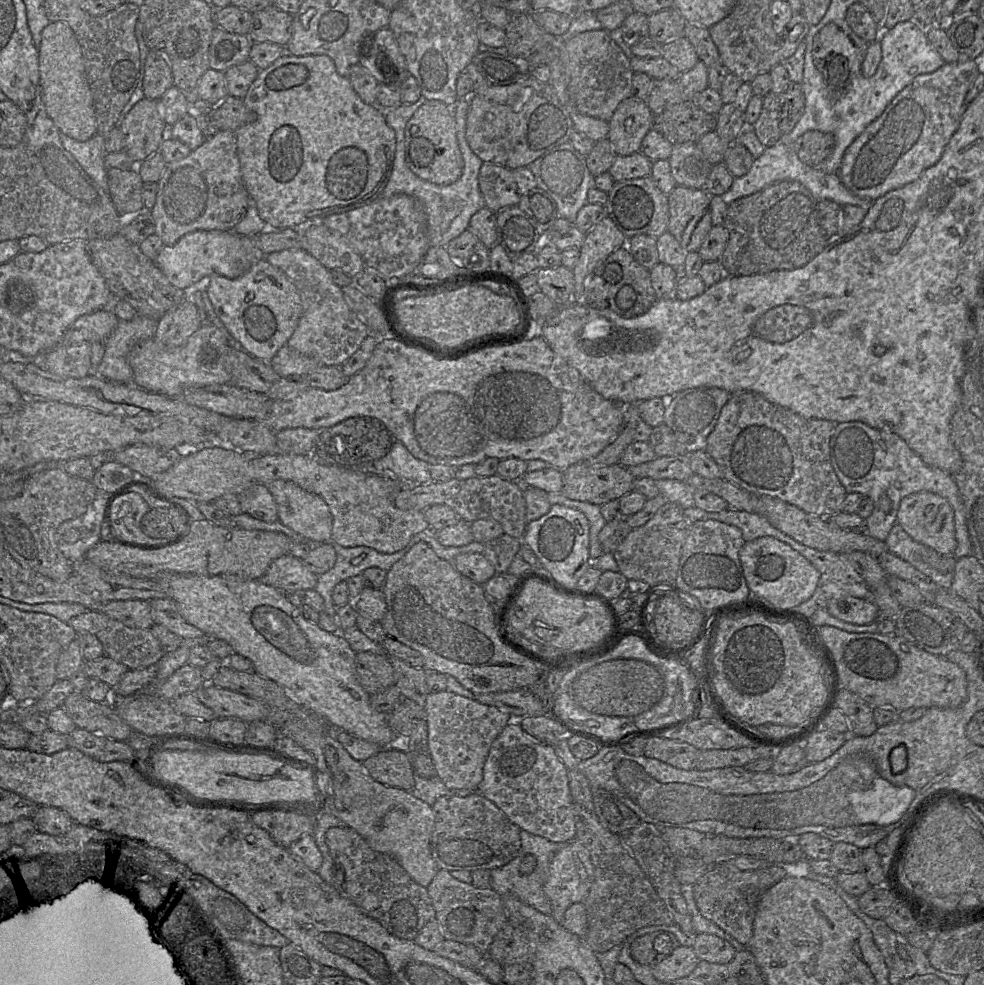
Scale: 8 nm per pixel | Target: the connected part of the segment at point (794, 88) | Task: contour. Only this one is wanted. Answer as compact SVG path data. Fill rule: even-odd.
M792 83L779 99L779 130L781 135L788 134L795 127L804 112L805 97L800 83Z

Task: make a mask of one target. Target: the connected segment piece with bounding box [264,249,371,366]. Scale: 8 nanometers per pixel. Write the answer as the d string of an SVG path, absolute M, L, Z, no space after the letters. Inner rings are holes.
M287 249L269 253L264 257L271 265L279 268L295 285L302 304L302 314L298 325L287 341L286 345L296 351L315 358L324 366L341 366L360 347L367 336L368 327L359 320L347 305L342 288L332 280L330 270L323 266L316 258L302 249Z

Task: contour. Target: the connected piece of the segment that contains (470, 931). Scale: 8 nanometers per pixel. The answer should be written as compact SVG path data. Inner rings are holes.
M438 870L426 889L444 938L472 945L486 955L494 937L508 921L502 897L490 887L476 888L461 882L446 870Z

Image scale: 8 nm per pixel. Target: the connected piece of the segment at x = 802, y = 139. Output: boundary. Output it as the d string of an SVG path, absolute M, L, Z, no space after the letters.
M818 130L803 133L792 146L798 159L809 167L816 167L826 160L834 149L834 135Z

